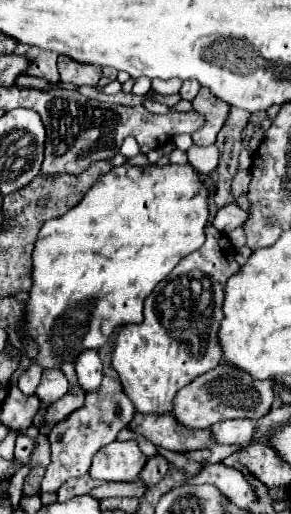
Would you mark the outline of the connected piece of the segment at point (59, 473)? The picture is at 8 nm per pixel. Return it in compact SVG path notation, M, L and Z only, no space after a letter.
M103 377L103 383L97 391L87 393L85 405L79 407L79 411L73 411L67 415L67 419L61 419L49 433L49 445L51 445L51 463L45 471L45 477L41 481L43 493L55 493L67 479L81 477L89 471L93 455L105 447L107 443L115 441L121 427L129 425L129 421L135 415L133 403L123 393L123 387L117 379Z

